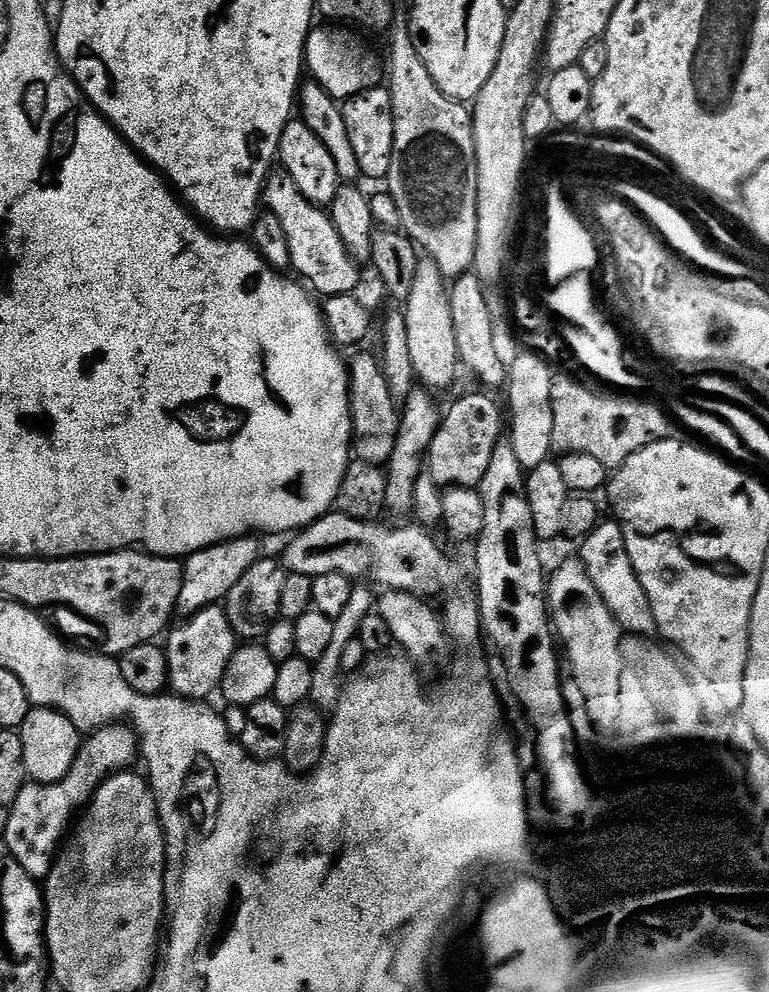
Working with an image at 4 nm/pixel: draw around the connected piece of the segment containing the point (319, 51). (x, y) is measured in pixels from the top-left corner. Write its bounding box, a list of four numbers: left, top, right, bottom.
[304,26,382,102]

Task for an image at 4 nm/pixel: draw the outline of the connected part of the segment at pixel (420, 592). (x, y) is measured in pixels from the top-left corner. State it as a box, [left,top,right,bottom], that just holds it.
[283,510,462,598]

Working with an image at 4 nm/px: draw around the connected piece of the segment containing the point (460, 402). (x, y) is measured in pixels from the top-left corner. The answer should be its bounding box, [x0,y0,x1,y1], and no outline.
[426,392,502,488]

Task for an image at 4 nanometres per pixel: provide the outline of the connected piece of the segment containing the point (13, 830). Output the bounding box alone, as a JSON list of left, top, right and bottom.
[2,722,140,882]

